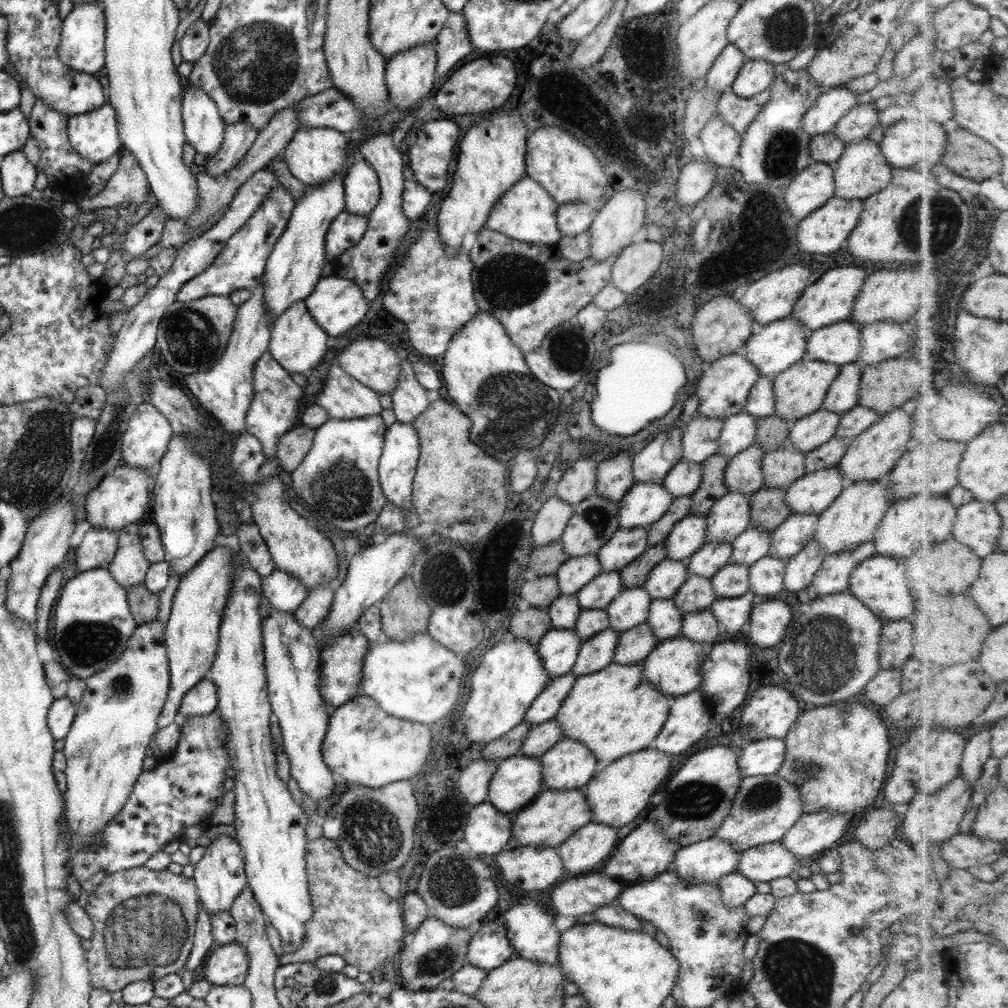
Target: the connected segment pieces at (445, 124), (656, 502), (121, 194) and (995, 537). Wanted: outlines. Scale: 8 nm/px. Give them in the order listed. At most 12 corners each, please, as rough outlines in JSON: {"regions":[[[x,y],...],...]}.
{"regions":[[[451,120],[423,124],[408,149],[413,180],[441,190],[459,137]],[[634,482],[618,502],[618,529],[648,528],[673,496]],[[122,148],[104,190],[79,201],[79,211],[147,200],[148,182],[137,159]],[[973,499],[958,508],[953,537],[985,558],[997,550],[1002,516]]]}

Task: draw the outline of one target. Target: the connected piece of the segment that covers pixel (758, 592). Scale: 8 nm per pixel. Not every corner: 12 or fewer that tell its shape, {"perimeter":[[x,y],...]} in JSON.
{"perimeter":[[767,554],[748,566],[758,600],[782,596],[788,559]]}

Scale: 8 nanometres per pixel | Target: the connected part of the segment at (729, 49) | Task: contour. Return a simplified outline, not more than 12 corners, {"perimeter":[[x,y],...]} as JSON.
{"perimeter":[[727,44],[704,75],[711,92],[728,90],[744,62]]}

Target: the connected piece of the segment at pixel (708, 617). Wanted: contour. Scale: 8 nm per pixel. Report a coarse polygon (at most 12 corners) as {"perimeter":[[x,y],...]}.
{"perimeter":[[706,608],[682,614],[681,636],[706,646],[718,634]]}

